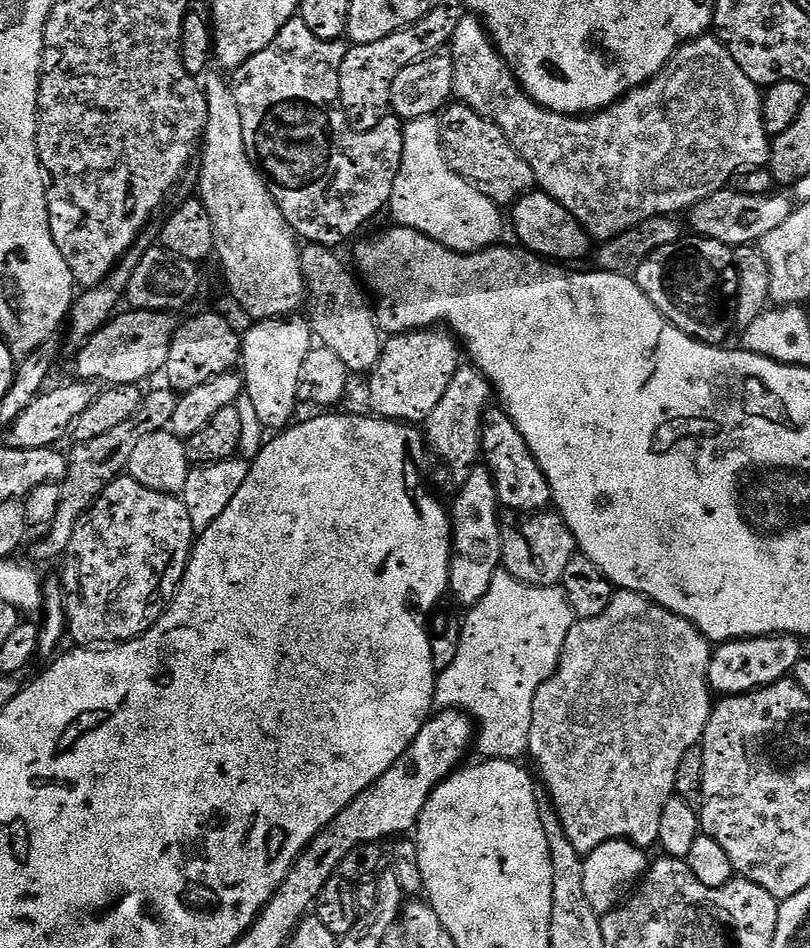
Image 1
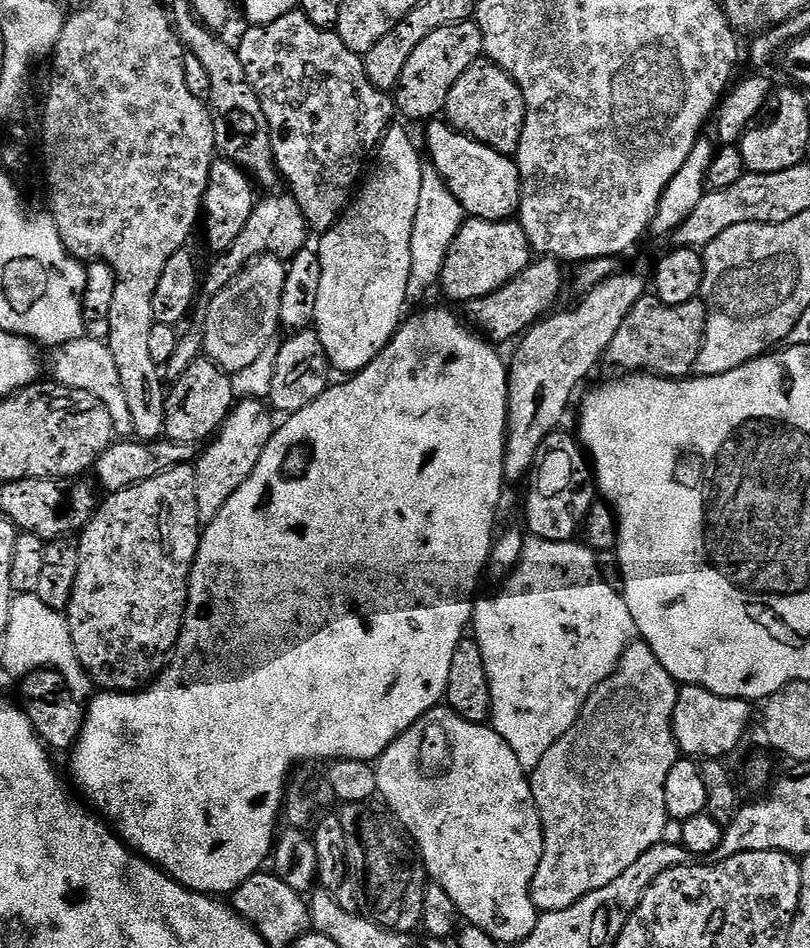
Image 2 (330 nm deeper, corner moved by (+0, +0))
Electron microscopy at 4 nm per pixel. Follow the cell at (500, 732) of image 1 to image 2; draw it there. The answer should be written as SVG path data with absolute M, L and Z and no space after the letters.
M529 539L522 550L520 561L516 563L516 567L511 575L505 579L509 580L501 586L500 593L497 596L488 596L485 600L484 597L477 599L476 606L472 610L470 628L474 633L478 646L481 648L482 662L485 663L485 672L491 690L491 727L495 728L499 735L515 751L519 764L527 772L535 769L554 742L562 734L566 734L566 730L570 730L570 726L574 726L574 722L580 716L580 712L590 698L591 692L595 690L595 687L600 682L614 674L623 652L638 636L634 614L630 614L630 606L626 606L621 589L617 585L615 588L614 585L608 584L607 578L600 573L600 564L596 559L598 559L597 553L584 542L573 542L570 540L554 542L553 540Z

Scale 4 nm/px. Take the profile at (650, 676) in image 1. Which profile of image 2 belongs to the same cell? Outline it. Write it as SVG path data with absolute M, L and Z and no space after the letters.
M641 640L631 642L623 652L622 658L619 659L614 674L600 682L591 692L590 698L584 704L574 726L570 726L570 730L566 730L566 734L562 734L554 742L550 750L543 755L538 766L530 772L534 802L536 809L540 812L540 821L544 827L544 853L532 879L532 901L541 913L566 910L566 906L574 906L574 902L578 902L586 894L590 894L594 890L602 890L602 886L610 886L610 882L614 882L614 878L619 878L630 866L634 866L634 862L638 862L638 858L642 858L642 854L646 854L646 850L661 843L663 832L667 829L670 819L664 789L666 778L669 777L670 770L680 759L680 751L672 726L672 716L677 708L679 689L680 686L676 680L662 666L662 662L658 661L657 655L650 650L647 643Z

